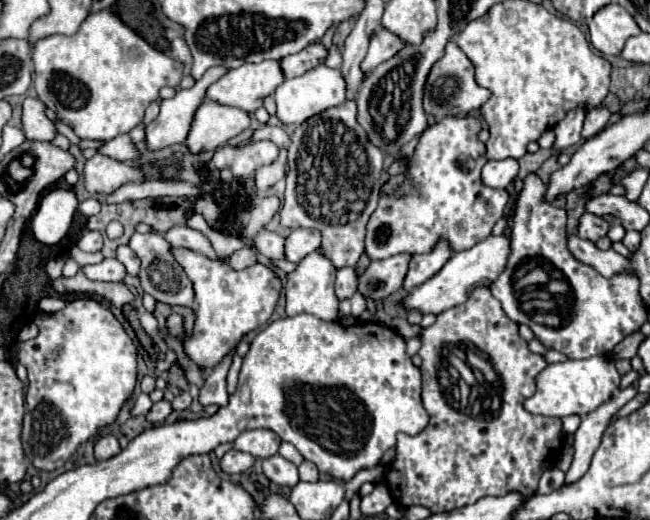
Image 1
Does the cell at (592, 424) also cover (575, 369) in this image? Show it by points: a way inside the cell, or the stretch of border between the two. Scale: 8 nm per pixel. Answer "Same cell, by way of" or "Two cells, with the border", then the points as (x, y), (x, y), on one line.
Two cells, with the border (582, 419), (589, 412), (593, 412), (593, 410), (601, 406), (602, 403), (607, 402), (613, 394), (620, 390)

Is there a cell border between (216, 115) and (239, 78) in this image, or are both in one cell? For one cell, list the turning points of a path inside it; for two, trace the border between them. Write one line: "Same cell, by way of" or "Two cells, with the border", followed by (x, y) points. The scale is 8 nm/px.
Two cells, with the border (204, 101), (215, 102), (215, 104), (221, 106), (232, 106), (243, 110), (243, 112), (250, 114)

